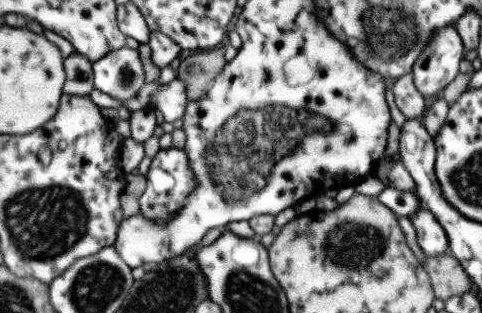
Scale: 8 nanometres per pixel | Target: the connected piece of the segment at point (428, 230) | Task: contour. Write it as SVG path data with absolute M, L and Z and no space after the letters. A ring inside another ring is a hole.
M427 208L415 210L408 220L414 227L417 245L425 256L433 257L448 252L446 233Z

